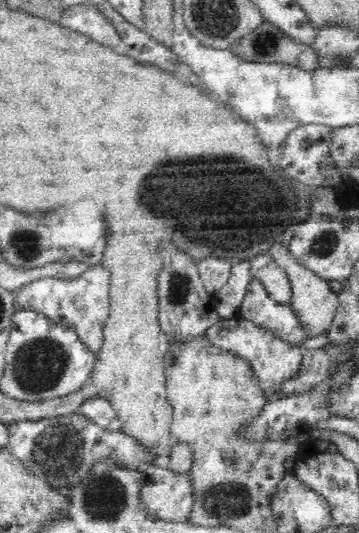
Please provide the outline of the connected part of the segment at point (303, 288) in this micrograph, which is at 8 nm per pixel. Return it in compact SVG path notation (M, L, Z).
M281 238L275 241L265 253L268 253L271 258L273 258L279 267L286 273L287 278L291 281L293 285L292 300L290 303L293 304L295 311L300 315L301 321L308 327L310 333L313 336L319 335L323 329L331 327L331 322L333 321L339 304L339 293L335 292L331 285L329 285L329 280L321 278L319 273L315 273L310 267L303 265L298 260L298 257L291 251L290 245L283 245Z

